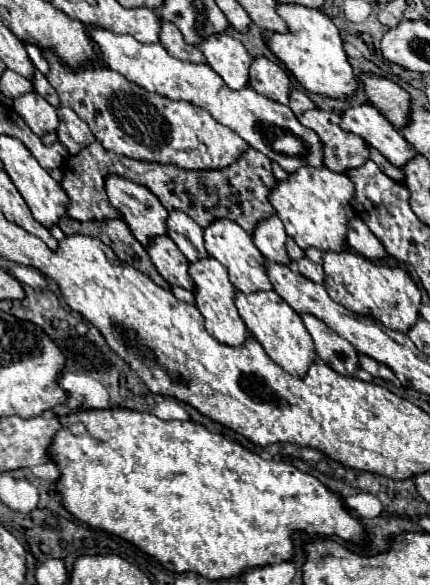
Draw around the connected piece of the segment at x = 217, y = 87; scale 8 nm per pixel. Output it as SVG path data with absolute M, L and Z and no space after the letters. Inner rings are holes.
M88 27L88 37L94 41L96 53L100 59L114 71L122 73L126 79L138 83L146 91L160 93L168 99L184 99L190 101L202 109L206 109L218 123L230 127L236 131L250 147L262 151L268 159L276 161L284 171L296 171L300 165L314 165L322 167L322 145L318 143L318 137L298 123L290 107L276 103L264 95L258 95L252 87L244 87L240 91L234 91L226 87L226 83L208 67L202 63L190 63L172 57L160 43L142 44L132 35L116 35L100 27ZM292 133L296 139L302 141L306 153L302 155L286 155L274 149L274 141L282 135Z

